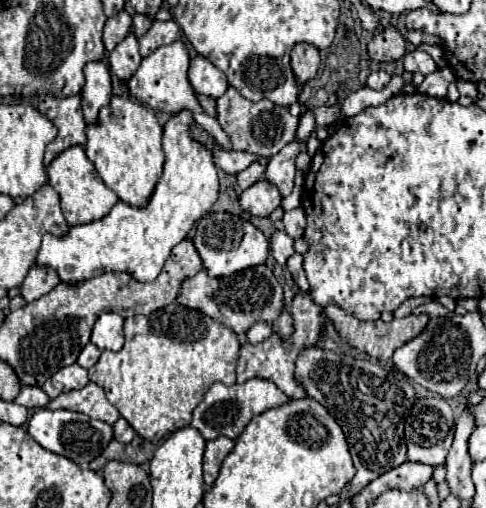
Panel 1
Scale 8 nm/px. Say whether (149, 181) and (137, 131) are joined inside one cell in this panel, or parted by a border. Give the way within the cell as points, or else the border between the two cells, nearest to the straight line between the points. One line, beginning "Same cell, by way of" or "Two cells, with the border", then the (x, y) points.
Same cell, by way of (141, 157)

